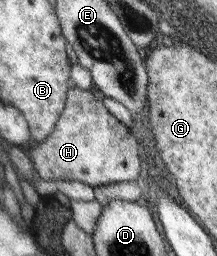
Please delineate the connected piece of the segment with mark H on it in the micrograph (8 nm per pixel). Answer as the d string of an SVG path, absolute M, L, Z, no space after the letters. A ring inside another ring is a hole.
M69 88L65 109L49 137L27 153L39 178L81 181L94 189L111 183L136 182L141 174L139 139L113 116L90 90Z

